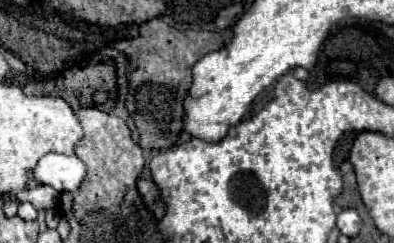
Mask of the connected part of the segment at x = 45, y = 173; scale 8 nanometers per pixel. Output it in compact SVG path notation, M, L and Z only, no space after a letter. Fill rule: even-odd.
M46 154L32 170L34 180L52 186L58 192L76 190L76 186L80 186L84 180L84 174L86 170L80 158L66 154Z

